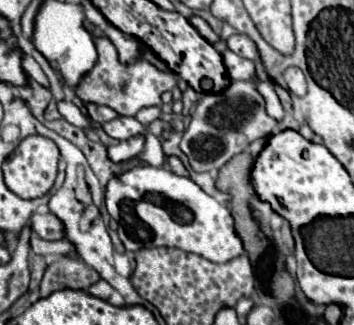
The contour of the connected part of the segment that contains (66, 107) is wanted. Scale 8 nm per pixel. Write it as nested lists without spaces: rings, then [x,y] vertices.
[[[58,102],[58,110],[60,110],[60,114],[70,122],[70,124],[74,124],[74,126],[78,126],[78,128],[98,128],[100,124],[90,124],[84,116],[82,116],[82,112],[72,104],[72,102]]]

